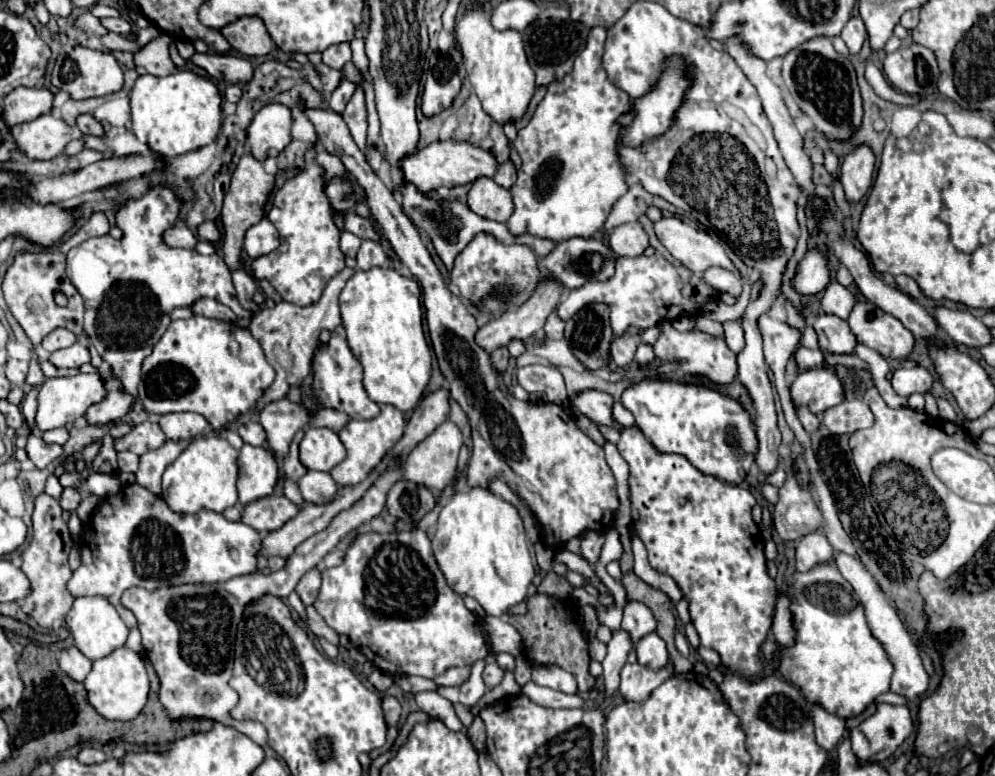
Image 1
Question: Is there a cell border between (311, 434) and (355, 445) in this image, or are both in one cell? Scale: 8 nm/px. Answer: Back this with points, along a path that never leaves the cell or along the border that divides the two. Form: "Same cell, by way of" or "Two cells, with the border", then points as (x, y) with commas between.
Two cells, with the border (330, 473), (334, 466), (344, 461), (347, 454), (338, 433)

